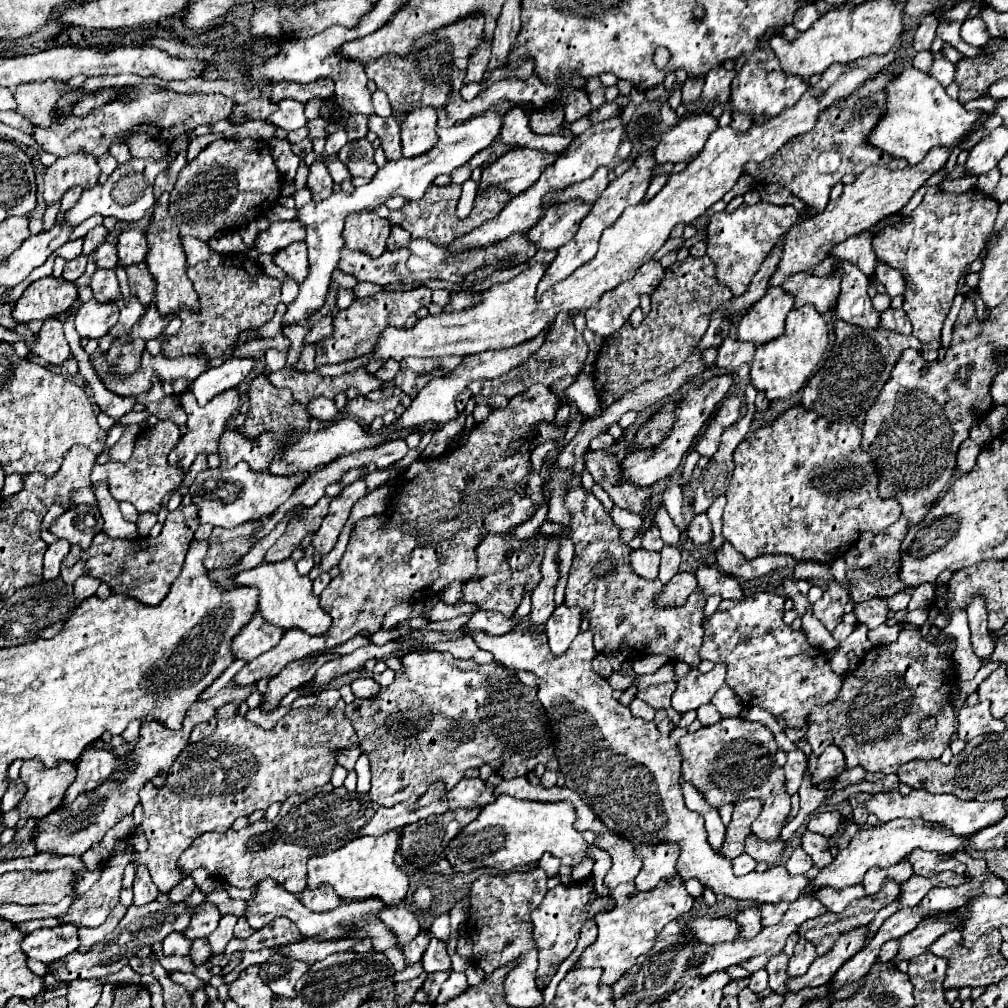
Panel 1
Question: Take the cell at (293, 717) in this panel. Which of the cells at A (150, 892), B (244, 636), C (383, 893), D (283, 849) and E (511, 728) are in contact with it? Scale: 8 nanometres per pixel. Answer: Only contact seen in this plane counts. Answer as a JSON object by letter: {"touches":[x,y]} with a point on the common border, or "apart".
{"A":{"touches":[149,872]},"B":"apart","C":"apart","D":{"touches":[192,843]},"E":{"touches":[351,725]}}

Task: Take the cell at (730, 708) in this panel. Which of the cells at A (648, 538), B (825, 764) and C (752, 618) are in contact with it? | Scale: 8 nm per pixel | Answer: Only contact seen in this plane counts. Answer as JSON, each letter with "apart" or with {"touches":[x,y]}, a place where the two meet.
{"A":"apart","B":"apart","C":{"touches":[735,693]}}

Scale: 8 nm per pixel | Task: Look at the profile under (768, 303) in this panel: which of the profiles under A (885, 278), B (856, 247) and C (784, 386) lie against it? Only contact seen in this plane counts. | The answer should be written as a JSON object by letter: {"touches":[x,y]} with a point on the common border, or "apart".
{"A":"apart","B":"apart","C":{"touches":[781,334]}}

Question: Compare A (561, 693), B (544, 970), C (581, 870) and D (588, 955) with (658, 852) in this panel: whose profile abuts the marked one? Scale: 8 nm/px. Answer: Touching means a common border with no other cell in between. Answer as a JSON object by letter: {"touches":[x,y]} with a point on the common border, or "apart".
{"A":{"touches":[666,842]},"B":"apart","C":"apart","D":{"touches":[653,888]}}

